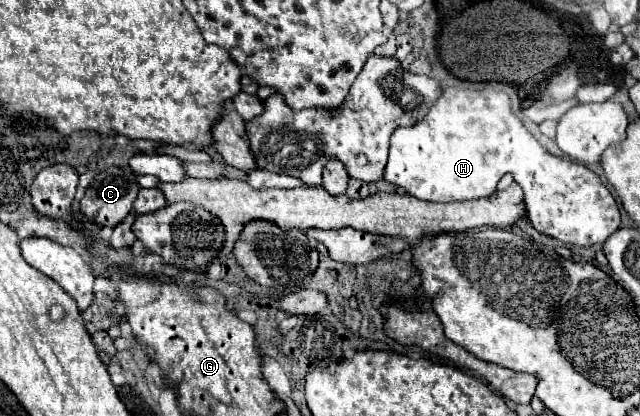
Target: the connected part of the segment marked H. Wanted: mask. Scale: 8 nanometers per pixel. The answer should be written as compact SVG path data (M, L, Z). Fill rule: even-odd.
M479 82L477 90L474 87L472 89L458 89L458 87L446 87L444 91L442 91L442 95L438 97L438 101L430 107L430 113L426 113L424 115L424 119L420 119L416 125L412 125L412 127L398 127L398 129L394 129L394 133L392 133L392 137L390 137L390 159L388 159L388 165L386 165L386 173L384 173L384 181L388 181L388 183L394 183L394 185L400 185L400 187L404 187L406 189L406 193L410 193L410 195L414 195L414 197L418 197L418 199L422 199L422 201L468 201L468 199L482 199L482 197L486 197L486 195L492 195L494 193L494 187L498 185L498 181L502 179L502 175L506 175L506 173L510 173L512 177L514 177L514 181L522 187L522 191L524 191L524 205L526 205L526 213L528 213L528 221L530 221L530 225L538 231L538 233L544 233L544 235L548 235L548 237L554 237L554 239L558 239L558 241L564 241L564 243L568 243L568 245L580 245L580 247L590 247L590 245L602 245L618 227L620 227L620 211L618 211L618 205L616 205L616 199L614 199L614 195L610 193L610 189L602 183L602 179L594 173L594 171L590 171L588 167L584 167L584 165L578 165L578 163L574 163L574 161L568 161L568 159L560 159L560 157L554 157L552 153L548 153L544 147L540 147L540 143L534 139L534 135L524 127L524 123L522 123L522 119L520 117L516 117L514 115L514 111L512 110L512 104L514 105L514 101L518 99L520 101L520 108L521 107L521 100L518 97L515 89L506 85L508 87L508 93L512 93L512 97L508 97L504 91L500 91L500 87L504 87L504 83L501 82Z

